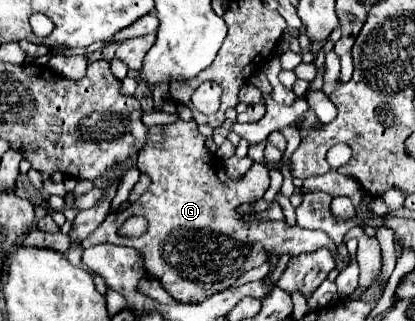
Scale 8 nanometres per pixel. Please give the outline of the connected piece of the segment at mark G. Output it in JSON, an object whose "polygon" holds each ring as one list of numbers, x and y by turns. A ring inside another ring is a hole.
{"polygon":[[178,118,172,124,150,126,150,140,146,140,146,148,138,152,138,168,150,178,150,186,128,212,142,214,148,220,146,234,126,240,116,234,122,222,102,222,86,240,82,240,82,246,90,248,110,242,136,248,144,258,146,274,154,276,176,302,200,304,204,298,224,292,244,272,260,266,272,254,296,256,318,248,330,248,338,270,344,270,350,264,350,258,338,256,338,246,322,230,290,228,284,220,248,222,246,214,240,214,238,208,262,200,270,186,268,168,254,162,240,180,230,180,222,162,208,152,206,138,198,132,194,120,186,122]]}

